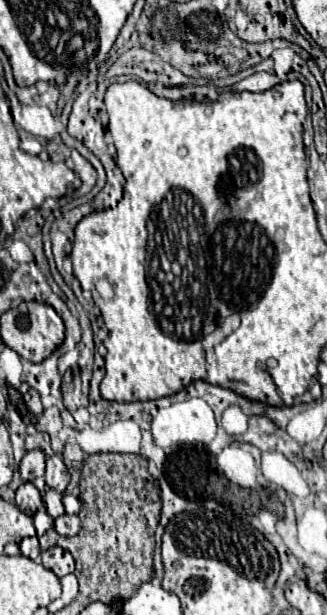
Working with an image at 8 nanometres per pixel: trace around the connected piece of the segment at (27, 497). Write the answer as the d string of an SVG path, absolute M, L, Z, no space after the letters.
M24 482L24 484L16 490L16 506L18 506L24 514L28 514L28 516L32 516L34 512L38 512L38 510L44 508L44 502L42 502L42 498L40 498L40 492L38 492L38 488L36 488L32 482Z

